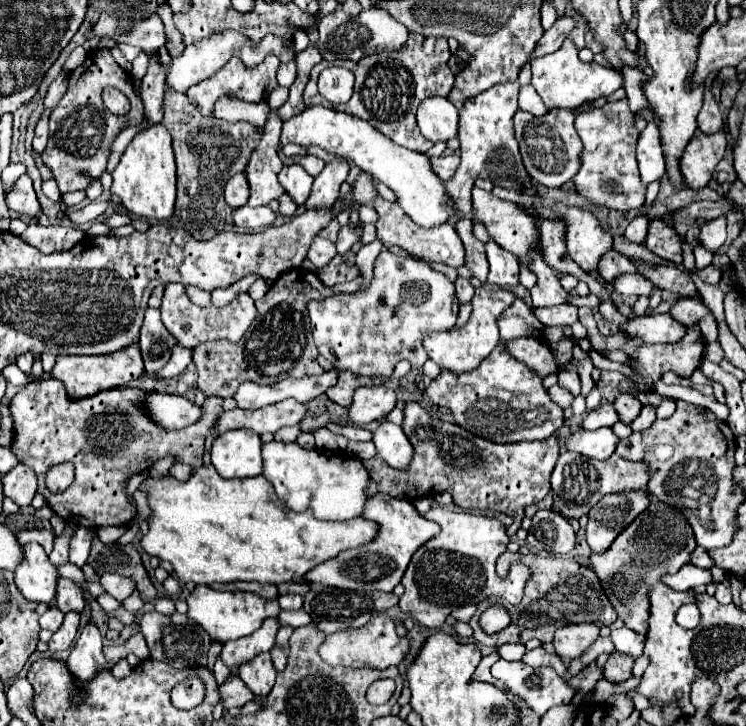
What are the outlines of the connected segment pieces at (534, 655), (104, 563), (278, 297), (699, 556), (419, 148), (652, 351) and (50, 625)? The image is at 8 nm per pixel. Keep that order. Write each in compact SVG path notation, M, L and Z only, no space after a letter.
M535 648L535 650L527 650L525 656L521 658L521 662L525 662L527 666L533 666L533 668L541 668L541 666L551 666L555 668L557 674L565 676L567 674L567 668L563 664L563 660L557 656L557 654L549 654L545 652L543 648Z
M93 538L87 564L97 574L117 572L121 576L131 578L133 582L137 582L137 590L145 602L153 602L157 598L157 590L155 590L153 582L149 580L147 570L141 564L141 556L131 544L127 544L127 546L103 544L99 538Z
M291 270L289 274L281 274L267 294L255 302L257 318L251 322L249 330L243 334L239 342L215 340L205 342L195 348L193 362L199 372L197 388L209 396L231 398L237 386L245 380L257 384L275 384L285 380L287 376L305 378L319 376L323 368L317 364L317 346L313 342L313 334L309 330L309 314L307 302L325 300L329 296L341 294L341 284L335 288L327 288L321 284L315 272L309 270Z
M697 546L697 550L691 554L691 562L699 568L713 568L715 566L715 562L707 554L707 550L703 550L701 546Z
M409 34L407 42L397 52L377 52L371 56L361 58L359 62L351 60L335 60L328 63L322 60L313 68L309 84L305 88L305 106L315 106L321 102L321 96L317 92L317 78L326 65L339 66L353 70L355 74L355 92L351 96L351 102L341 104L339 110L345 110L349 114L355 114L367 122L371 122L373 128L383 132L387 138L397 142L399 146L405 146L415 152L427 152L433 142L429 142L421 132L417 130L415 122L415 110L417 106L429 98L429 96L447 96L453 88L453 74L447 66L451 52L445 38L427 38L421 34Z
M697 324L689 326L687 328L687 334L675 342L675 344L643 344L641 348L637 348L633 354L631 354L631 360L627 362L627 366L633 370L633 386L635 390L639 392L653 392L653 386L655 382L665 374L665 372L675 372L677 376L681 378L689 378L701 364L701 356L703 356L703 350L705 350L705 340L701 336L701 330Z
M51 606L41 618L39 618L39 624L41 624L41 628L47 628L47 630L51 630L51 632L55 632L55 630L59 630L61 628L61 622L63 622L63 612L61 610L57 610L55 606Z

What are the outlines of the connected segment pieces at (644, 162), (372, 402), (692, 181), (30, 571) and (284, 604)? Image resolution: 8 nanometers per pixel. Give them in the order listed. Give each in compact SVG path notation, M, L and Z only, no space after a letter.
M643 108L637 111L636 116L647 121L647 128L639 134L637 140L637 162L639 162L641 182L651 184L655 180L661 180L661 176L665 174L665 156L661 150L659 130L655 126L651 111Z
M359 386L353 392L349 418L355 424L369 424L385 418L395 408L395 392L387 386Z
M725 130L715 134L695 134L683 150L681 174L689 188L701 190L715 174L715 166L725 154Z
M37 542L23 544L23 560L15 568L15 584L27 600L53 602L57 576L57 568Z
M299 594L280 595L278 600L281 609L299 610L303 607L303 597Z

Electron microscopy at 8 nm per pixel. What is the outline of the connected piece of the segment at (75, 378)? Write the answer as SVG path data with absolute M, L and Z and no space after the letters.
M137 344L119 350L117 354L105 354L105 356L57 356L55 366L51 370L51 378L61 380L65 384L67 396L77 398L89 398L97 392L111 390L125 386L131 380L137 380L143 374L143 360L141 352L137 350Z

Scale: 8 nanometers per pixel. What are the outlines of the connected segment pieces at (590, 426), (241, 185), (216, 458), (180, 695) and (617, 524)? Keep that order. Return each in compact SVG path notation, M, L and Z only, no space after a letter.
M607 402L607 404L601 404L595 410L589 410L587 416L583 418L583 424L581 426L585 430L597 430L601 426L613 426L617 420L619 418L617 418L617 412L613 410L613 404Z
M235 174L227 184L225 184L225 202L233 210L241 208L247 204L249 198L249 184L245 182L245 174Z
M229 430L215 438L211 464L223 478L249 478L263 472L261 438L253 430Z
M199 676L179 682L171 692L173 706L181 708L181 710L191 710L191 708L199 706L203 698L205 698L205 682Z
M641 492L607 494L591 512L587 522L587 544L593 554L609 550L613 540L649 506Z

